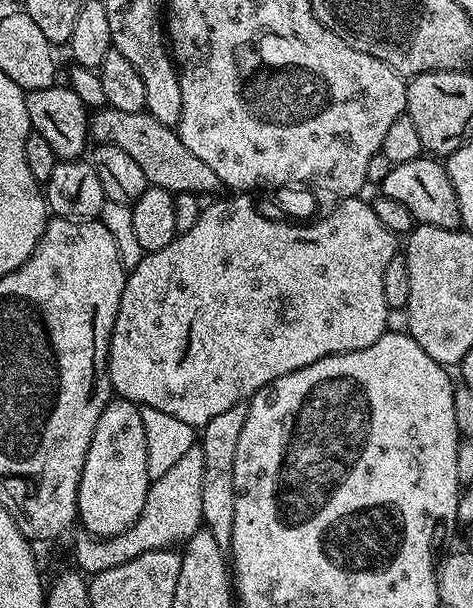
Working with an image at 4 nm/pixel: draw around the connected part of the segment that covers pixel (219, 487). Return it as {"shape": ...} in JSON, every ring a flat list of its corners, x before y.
{"shape":[[234,405,229,407,229,411,221,411,221,415,216,415,209,419,209,423,201,429,201,448,205,455,205,475,201,479,201,515,203,525,217,539,217,547,224,551,230,550,233,539,233,511,235,510,235,476,233,467,237,459,237,439,241,439,241,431,245,427,247,418,247,405]]}

